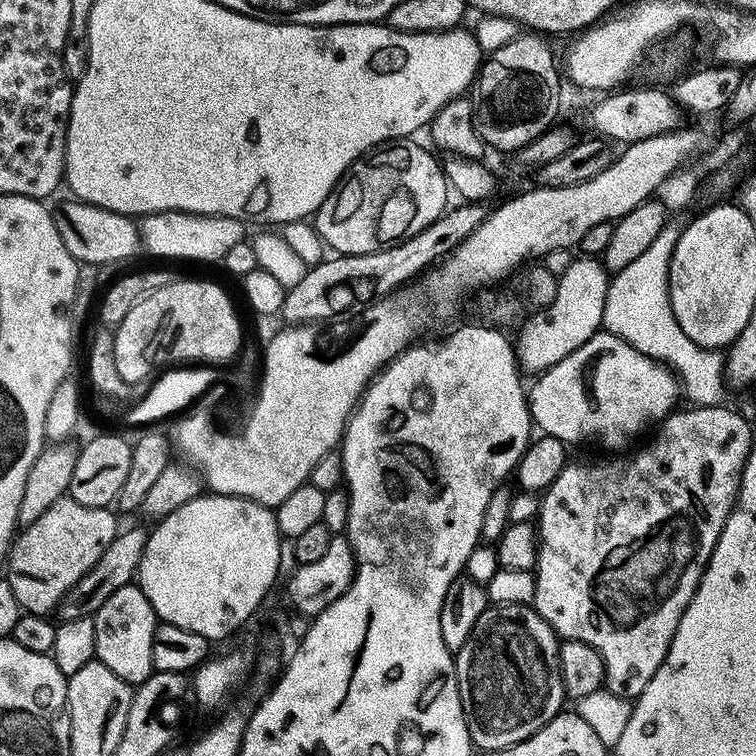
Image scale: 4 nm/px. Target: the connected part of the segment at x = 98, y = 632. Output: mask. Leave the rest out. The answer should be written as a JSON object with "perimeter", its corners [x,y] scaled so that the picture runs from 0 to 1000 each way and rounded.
{"perimeter":[[[176,770],[161,775],[161,780],[151,780],[151,786],[135,796],[122,821],[127,872],[135,876],[135,881],[151,886],[156,897],[176,907],[193,902],[204,888],[204,833],[209,816],[184,771]]]}

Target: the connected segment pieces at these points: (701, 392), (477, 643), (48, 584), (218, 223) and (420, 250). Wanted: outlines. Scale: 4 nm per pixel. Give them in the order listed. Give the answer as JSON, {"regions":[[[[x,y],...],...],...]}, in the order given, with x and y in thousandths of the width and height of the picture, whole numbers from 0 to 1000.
{"regions":[[[[898,295],[880,296],[876,310],[870,310],[870,315],[865,315],[865,321],[848,339],[839,341],[839,347],[833,347],[833,352],[828,352],[828,357],[813,361],[806,369],[798,433],[817,447],[825,448],[828,454],[843,460],[849,468],[857,470],[860,475],[869,476],[886,487],[898,504],[903,522],[906,525],[910,522],[915,528],[917,536],[947,537],[956,530],[952,528],[958,524],[958,508],[960,509],[958,471],[951,464],[930,460],[913,452],[913,447],[907,447],[907,442],[902,442],[902,431],[897,431],[897,421],[892,421],[892,410],[886,405],[886,394],[884,393],[886,341],[892,336],[892,325],[897,325],[899,303]]],[[[651,799],[638,817],[627,823],[616,854],[601,864],[601,872],[611,939],[631,991],[642,989],[642,996],[649,997],[653,992],[680,987],[741,946],[749,931],[741,890],[741,854],[731,831],[709,811],[708,803],[697,799]]],[[[83,659],[71,664],[48,690],[25,700],[11,728],[8,766],[33,811],[63,815],[75,808],[85,787],[135,738],[140,722],[146,722],[156,702],[152,681],[147,671],[120,672]]],[[[204,280],[189,287],[183,296],[189,332],[201,339],[218,339],[222,344],[286,344],[295,345],[296,337],[315,320],[324,316],[324,292],[303,286],[258,286],[254,280]]],[[[608,267],[604,271],[604,275],[594,274],[587,284],[581,286],[569,299],[563,299],[563,304],[548,310],[540,317],[533,317],[530,323],[521,323],[517,328],[508,328],[495,336],[472,339],[444,336],[438,340],[440,344],[429,344],[418,351],[414,348],[399,368],[399,373],[377,385],[370,418],[381,422],[377,425],[382,430],[417,429],[430,423],[443,423],[451,415],[483,399],[517,393],[525,385],[522,381],[528,376],[569,349],[575,351],[586,345],[594,333],[599,333],[639,294],[643,284],[639,269]]]]}

